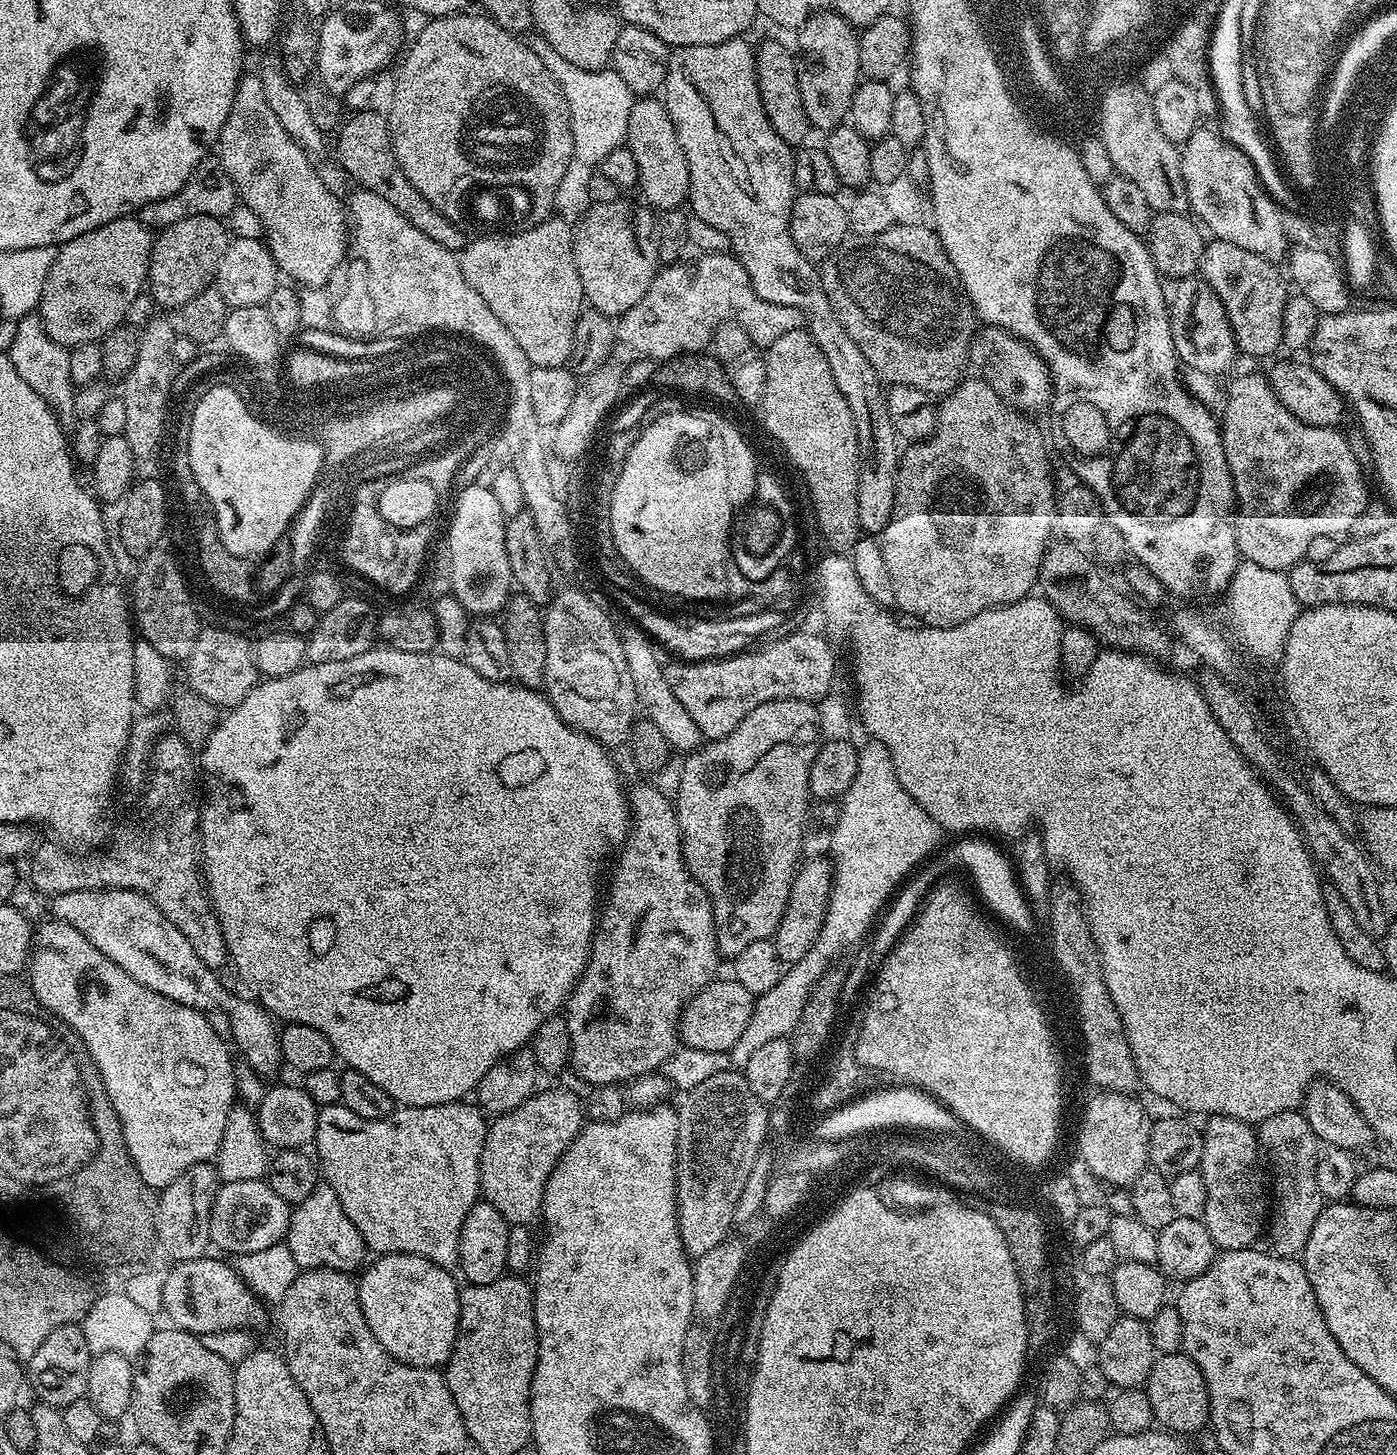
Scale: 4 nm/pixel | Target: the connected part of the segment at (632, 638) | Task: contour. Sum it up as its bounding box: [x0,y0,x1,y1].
[621,627,704,754]

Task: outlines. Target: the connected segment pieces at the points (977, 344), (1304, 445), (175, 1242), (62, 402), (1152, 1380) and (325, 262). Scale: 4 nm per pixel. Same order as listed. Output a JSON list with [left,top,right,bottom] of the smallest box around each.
[[969,325,1054,412],[1222,374,1366,572],[155,1162,221,1262],[6,315,78,430],[1146,1352,1212,1434],[218,75,350,289]]

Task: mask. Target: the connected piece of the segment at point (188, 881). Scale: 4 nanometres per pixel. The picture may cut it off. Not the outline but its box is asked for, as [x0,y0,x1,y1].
[30,759,229,970]

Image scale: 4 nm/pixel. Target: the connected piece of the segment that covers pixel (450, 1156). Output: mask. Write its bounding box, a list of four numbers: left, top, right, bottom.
[314,1102,489,1269]

